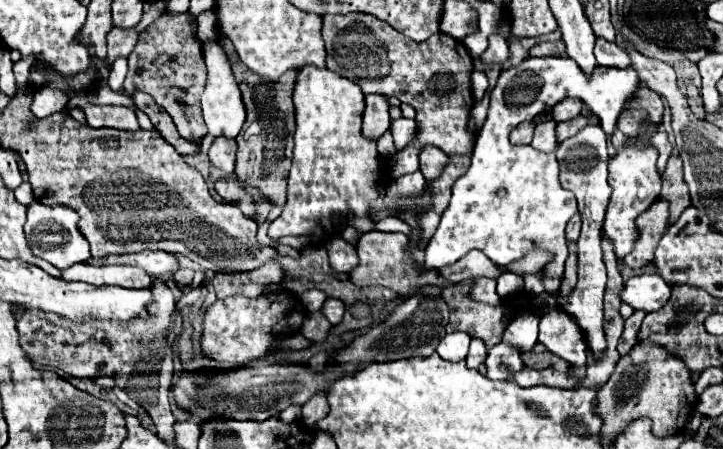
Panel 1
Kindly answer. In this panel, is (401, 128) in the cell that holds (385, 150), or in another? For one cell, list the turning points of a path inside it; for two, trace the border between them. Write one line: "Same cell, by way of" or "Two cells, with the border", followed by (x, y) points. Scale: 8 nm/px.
Two cells, with the border (389, 130), (392, 132), (395, 150), (397, 152)

